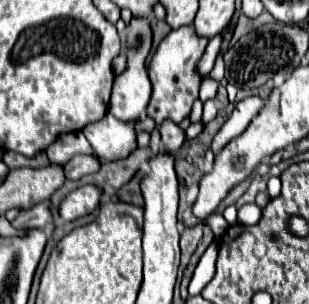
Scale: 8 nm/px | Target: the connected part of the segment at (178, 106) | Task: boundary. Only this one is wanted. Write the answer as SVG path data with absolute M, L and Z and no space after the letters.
M183 27L183 29L173 29L157 47L151 63L149 63L149 79L153 85L151 101L147 105L147 115L155 121L159 127L163 121L171 119L173 123L181 123L191 115L193 103L199 99L199 85L203 81L201 73L197 71L197 63L203 57L207 47L207 39L199 37L195 29Z

